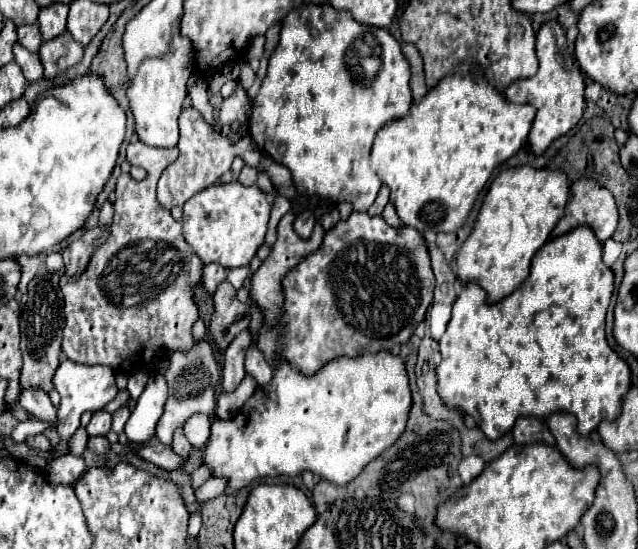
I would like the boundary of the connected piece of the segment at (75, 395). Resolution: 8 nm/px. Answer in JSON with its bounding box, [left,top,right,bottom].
[45,361,119,463]

